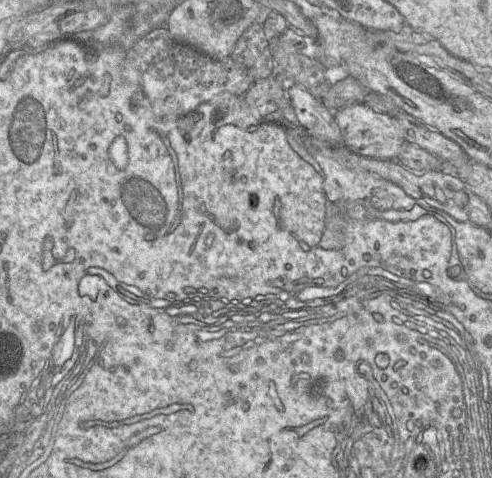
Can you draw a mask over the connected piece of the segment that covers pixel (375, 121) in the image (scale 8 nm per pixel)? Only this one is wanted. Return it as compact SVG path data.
M353 104L332 112L347 149L363 157L396 160L406 141L393 116L375 112L364 104Z

